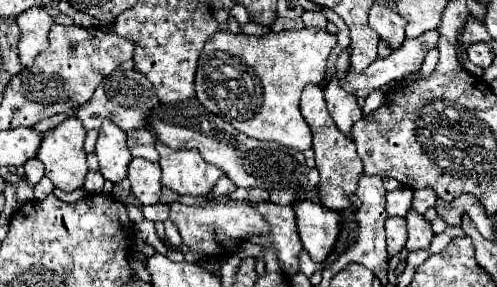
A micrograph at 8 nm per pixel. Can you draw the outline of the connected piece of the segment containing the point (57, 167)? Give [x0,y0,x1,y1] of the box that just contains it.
[38,117,88,193]

